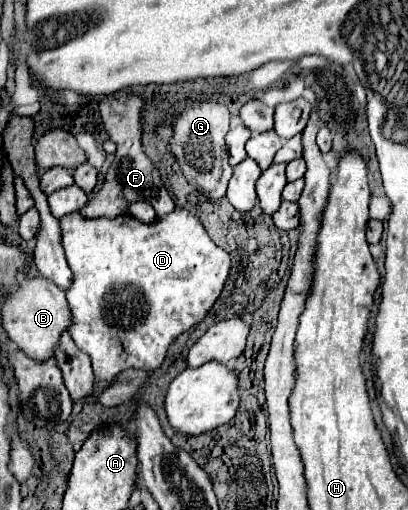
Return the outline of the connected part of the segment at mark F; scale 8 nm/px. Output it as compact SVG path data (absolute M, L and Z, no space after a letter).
M129 94L123 102L117 100L115 96L103 98L99 102L101 108L101 118L105 124L105 130L109 134L109 138L117 144L117 154L115 160L105 176L105 184L101 188L101 192L81 210L83 218L115 218L119 214L125 214L129 200L141 200L147 202L155 208L157 216L165 216L169 212L173 212L175 204L159 176L159 170L153 166L153 162L149 160L149 156L143 152L143 144L141 144L141 112L143 112L143 98L137 94Z

